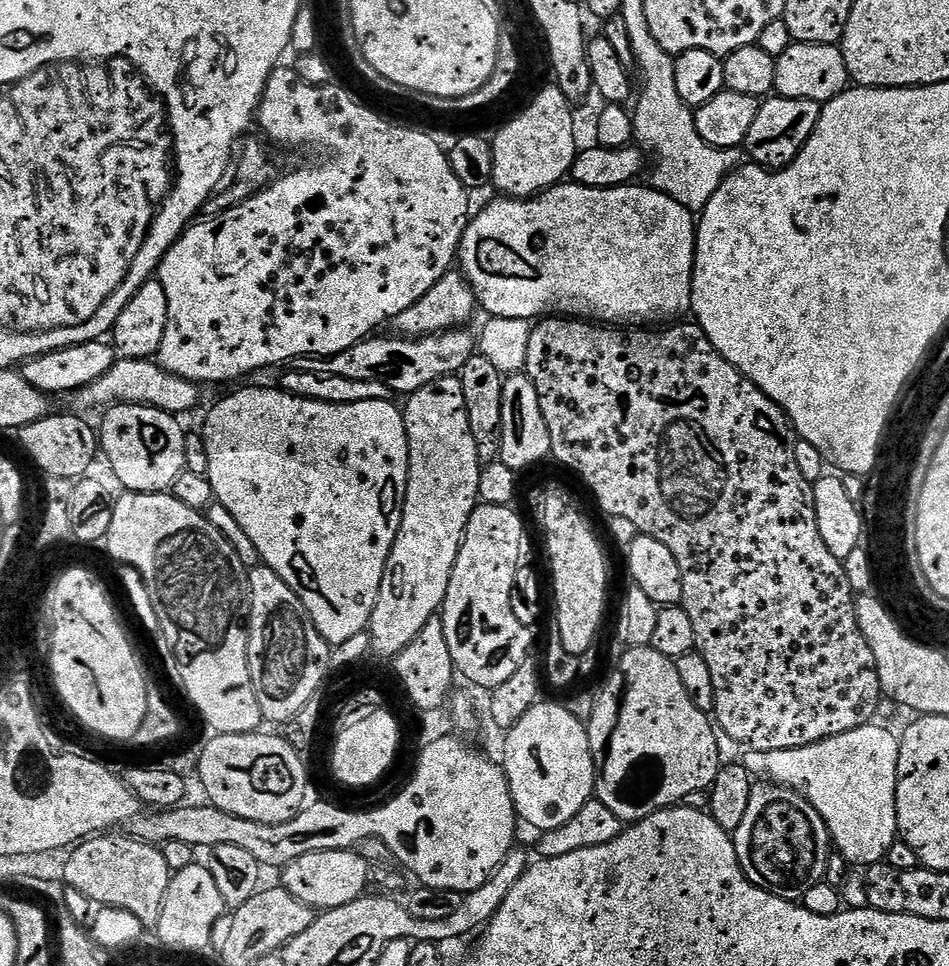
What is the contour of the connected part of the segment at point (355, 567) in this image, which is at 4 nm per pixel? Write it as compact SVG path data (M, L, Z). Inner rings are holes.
M244 388L241 392L232 392L225 400L220 400L208 412L204 420L202 435L208 459L207 478L216 495L215 503L226 506L238 526L246 530L250 542L258 550L261 561L302 598L302 606L306 606L308 617L314 622L318 634L329 644L335 646L354 638L354 634L365 631L374 614L374 602L378 602L378 590L382 586L382 578L386 570L386 562L390 558L390 550L396 541L396 535L404 513L404 495L408 485L408 435L404 425L404 414L399 407L395 408L392 400L358 401L353 404L327 404L321 400L307 400L273 388ZM328 448L336 448L336 456L328 460ZM287 468L296 468L289 476L264 476L264 472L284 472Z

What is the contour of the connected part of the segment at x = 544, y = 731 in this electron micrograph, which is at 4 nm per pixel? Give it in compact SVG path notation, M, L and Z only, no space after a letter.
M537 702L535 706L518 722L518 726L507 729L508 741L504 744L504 760L502 767L508 776L510 794L514 798L516 815L537 833L549 832L562 822L570 822L588 800L593 799L596 791L596 763L590 750L588 729L583 719L579 720L568 708L560 704L544 704Z

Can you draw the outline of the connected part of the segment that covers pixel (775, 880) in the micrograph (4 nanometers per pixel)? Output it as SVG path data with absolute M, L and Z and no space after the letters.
M771 782L757 783L734 839L744 877L778 898L800 902L810 886L824 883L830 855L826 822L814 806L794 789Z

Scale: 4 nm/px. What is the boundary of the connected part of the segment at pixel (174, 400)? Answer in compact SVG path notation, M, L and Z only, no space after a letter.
M117 359L114 366L110 366L110 370L106 370L106 374L102 374L102 378L94 378L94 382L90 382L90 386L82 386L76 392L71 393L70 400L77 413L88 414L91 408L100 408L99 410L107 410L113 404L146 404L150 408L157 408L163 412L173 414L181 414L180 412L188 412L200 400L201 389L197 387L193 381L186 378L178 378L174 374L170 374L155 359L146 360L122 360Z

